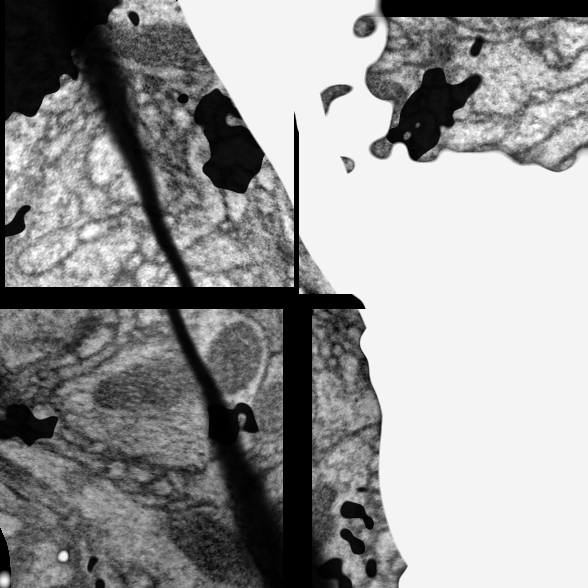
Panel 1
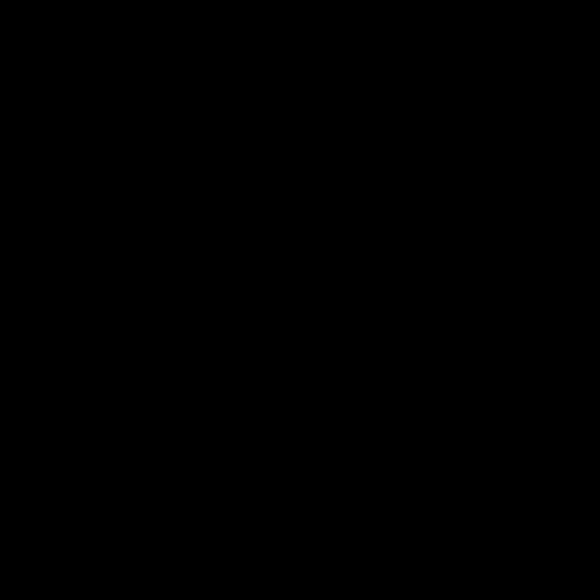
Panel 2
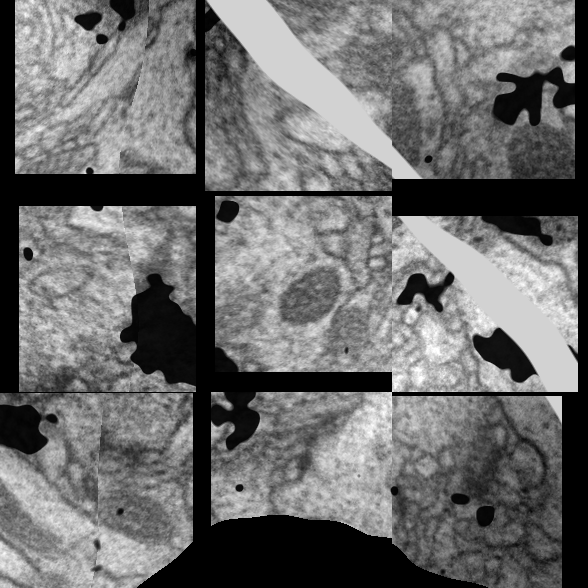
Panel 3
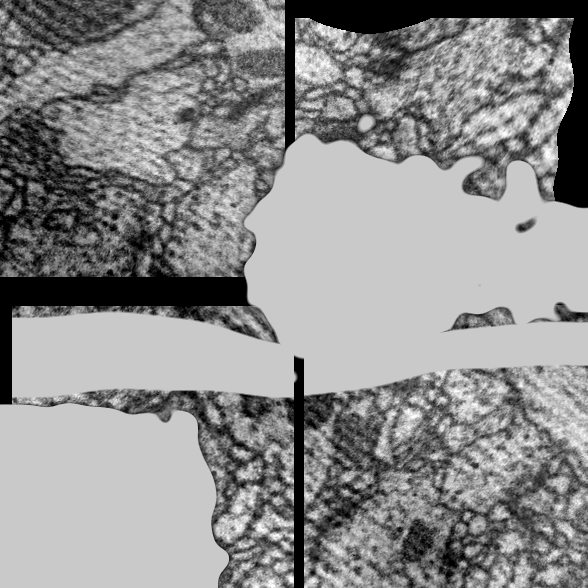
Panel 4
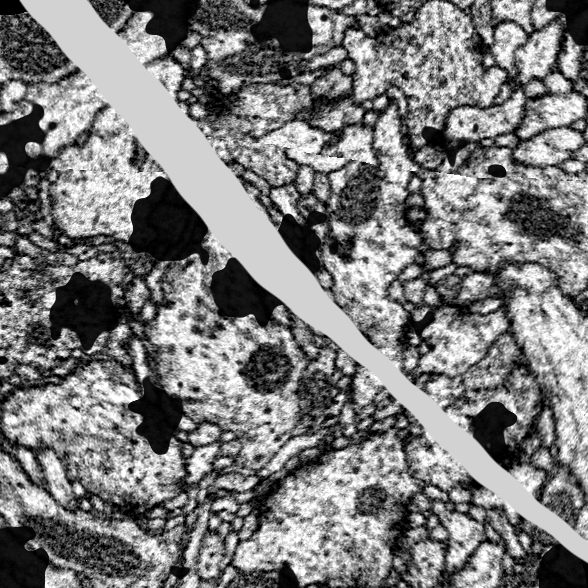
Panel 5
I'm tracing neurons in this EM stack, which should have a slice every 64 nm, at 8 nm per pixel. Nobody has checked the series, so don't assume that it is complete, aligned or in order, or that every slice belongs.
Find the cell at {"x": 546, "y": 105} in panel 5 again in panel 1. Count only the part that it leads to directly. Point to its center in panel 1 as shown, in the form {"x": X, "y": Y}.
{"x": 579, "y": 132}

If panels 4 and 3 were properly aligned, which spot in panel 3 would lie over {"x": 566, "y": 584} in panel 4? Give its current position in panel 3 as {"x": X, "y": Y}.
{"x": 506, "y": 542}

